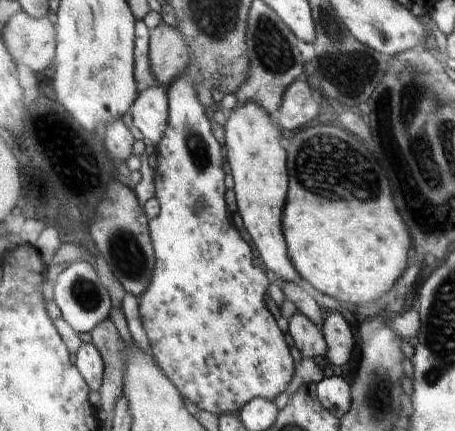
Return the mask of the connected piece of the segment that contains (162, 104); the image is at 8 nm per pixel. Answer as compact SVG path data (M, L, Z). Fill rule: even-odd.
M159 84L157 87L147 87L144 91L141 91L140 96L137 97L137 101L133 103L130 109L131 119L133 119L134 126L141 131L143 139L149 141L151 145L157 147L159 141L164 137L164 133L168 129L168 92Z

